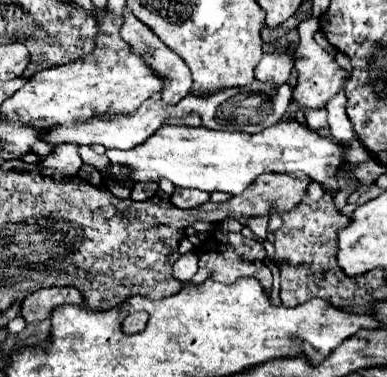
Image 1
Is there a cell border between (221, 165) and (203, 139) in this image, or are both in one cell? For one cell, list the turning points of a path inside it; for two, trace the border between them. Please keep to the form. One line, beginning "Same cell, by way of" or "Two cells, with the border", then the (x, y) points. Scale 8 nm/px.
Same cell, by way of (220, 147)

